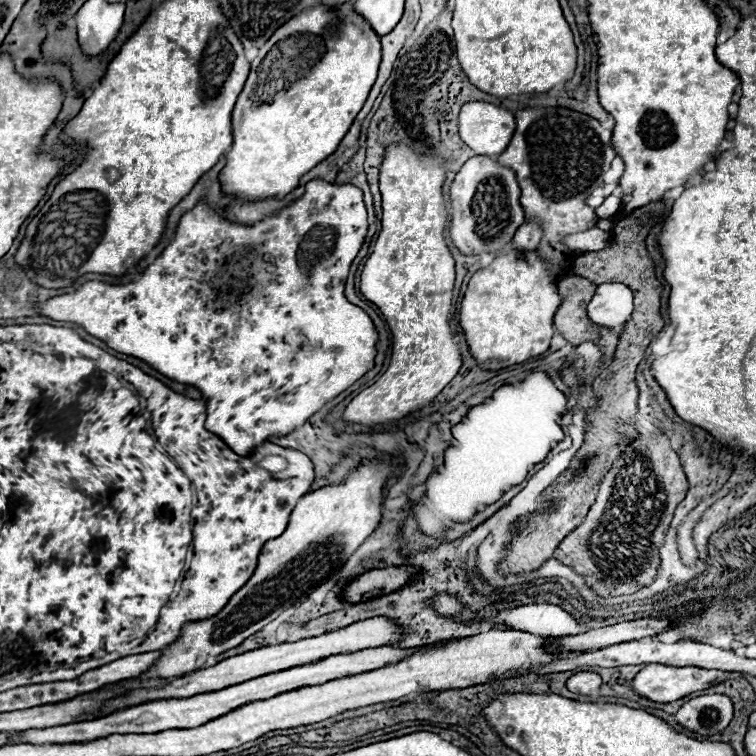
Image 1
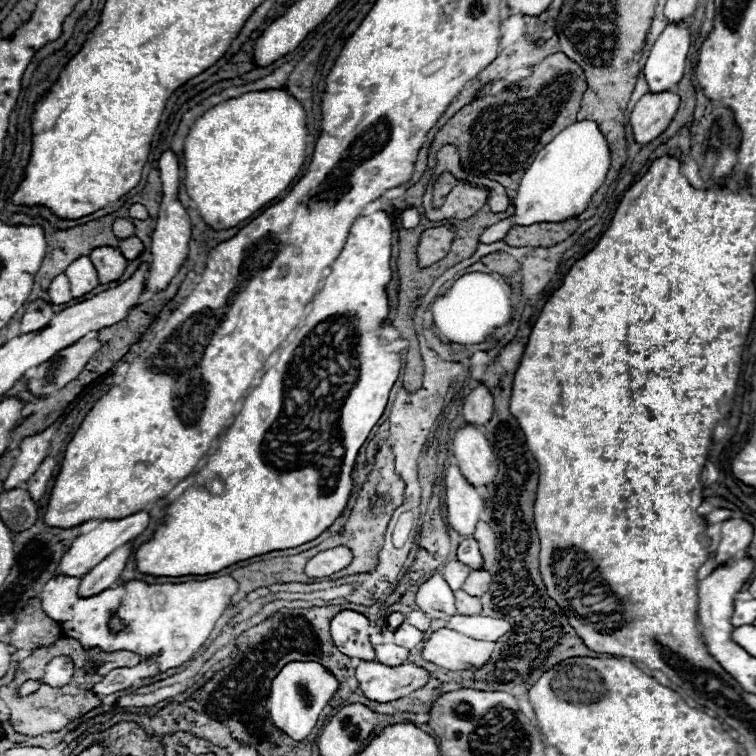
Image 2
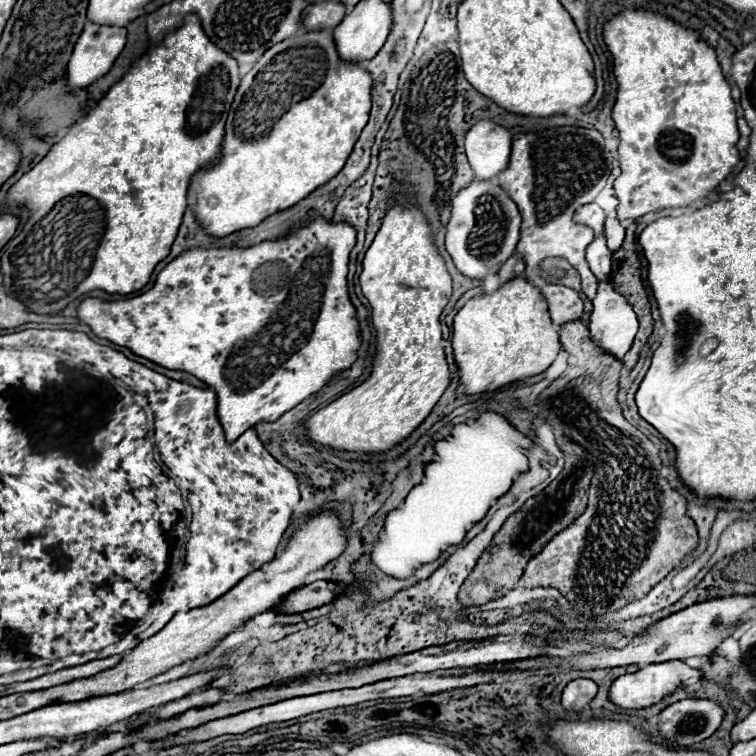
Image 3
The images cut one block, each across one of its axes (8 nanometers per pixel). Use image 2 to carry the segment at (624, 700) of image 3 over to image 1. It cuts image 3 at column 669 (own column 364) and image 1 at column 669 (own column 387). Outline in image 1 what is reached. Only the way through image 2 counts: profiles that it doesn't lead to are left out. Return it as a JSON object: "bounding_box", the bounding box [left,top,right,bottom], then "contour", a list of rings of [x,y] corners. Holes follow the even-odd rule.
{"bounding_box":[630,664,744,704],"contour":[[[646,664],[632,680],[630,688],[646,700],[668,704],[682,696],[688,696],[696,690],[706,690],[716,682],[744,676],[740,672],[722,672],[722,670],[704,670],[694,666],[664,666],[664,664]]]}

